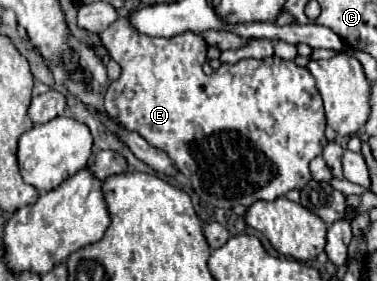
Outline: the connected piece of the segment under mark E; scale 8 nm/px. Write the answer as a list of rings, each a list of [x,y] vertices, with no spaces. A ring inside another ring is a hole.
[[[117,18],[109,28],[105,28],[103,32],[99,32],[99,40],[101,44],[107,48],[109,56],[121,66],[121,76],[119,80],[115,80],[113,84],[109,84],[107,92],[105,92],[105,104],[103,110],[113,116],[115,120],[119,120],[119,124],[123,124],[127,130],[135,130],[139,132],[151,146],[155,146],[157,150],[165,152],[173,166],[191,180],[191,186],[195,190],[195,194],[207,202],[213,204],[217,208],[235,208],[235,206],[251,206],[257,200],[275,200],[283,194],[287,194],[289,190],[301,190],[309,180],[309,162],[311,158],[319,156],[323,152],[323,142],[325,140],[325,114],[323,114],[323,102],[321,96],[317,92],[315,86],[315,78],[311,78],[311,72],[307,68],[297,66],[293,60],[283,60],[277,56],[271,58],[263,58],[263,60],[239,60],[237,64],[221,64],[219,70],[215,70],[211,76],[207,76],[201,68],[201,62],[197,60],[197,56],[205,56],[205,42],[201,40],[199,34],[193,32],[183,32],[171,38],[153,38],[147,34],[139,34],[135,28],[131,28],[131,24],[127,22],[127,18]],[[129,88],[135,92],[135,96],[129,100],[123,96],[123,90]]]

